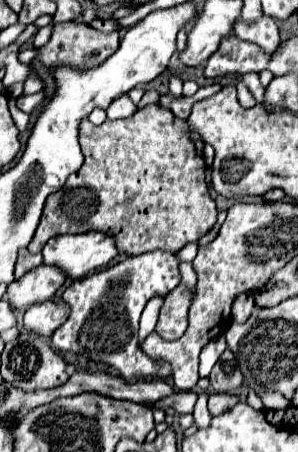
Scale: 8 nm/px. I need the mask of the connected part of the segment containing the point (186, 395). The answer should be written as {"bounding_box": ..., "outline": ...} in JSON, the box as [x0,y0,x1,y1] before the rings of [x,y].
{"bounding_box":[157,391,197,413],"outline":[[[183,391],[183,393],[173,393],[171,397],[163,399],[157,403],[159,409],[167,409],[167,407],[173,407],[177,409],[177,413],[193,413],[193,405],[197,401],[197,393],[195,391]]]}

